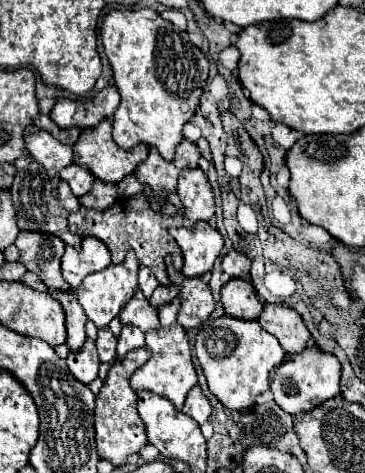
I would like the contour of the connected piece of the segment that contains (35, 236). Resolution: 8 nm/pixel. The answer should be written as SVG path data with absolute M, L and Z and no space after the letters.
M20 231L16 239L20 261L28 271L36 273L40 281L46 281L48 289L70 289L60 273L60 259L64 253L64 241L48 233Z

